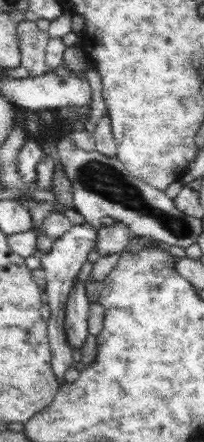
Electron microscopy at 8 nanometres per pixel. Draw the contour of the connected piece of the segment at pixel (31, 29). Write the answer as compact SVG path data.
M25 20L16 25L20 43L20 65L29 71L28 77L43 75L48 69L45 63L48 32L37 28L34 21Z

